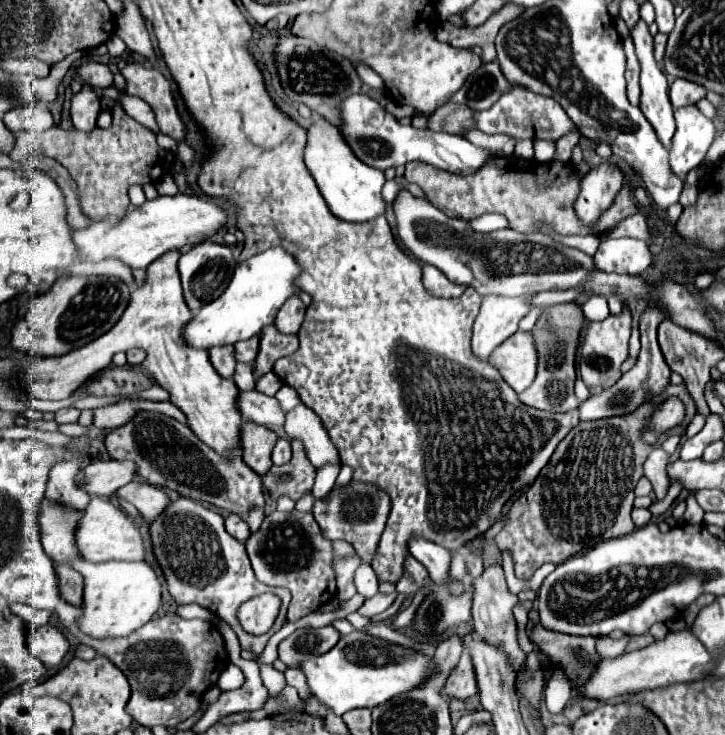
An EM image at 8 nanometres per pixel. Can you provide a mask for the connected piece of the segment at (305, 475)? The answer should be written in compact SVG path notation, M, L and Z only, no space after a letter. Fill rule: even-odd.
M291 440L292 457L287 465L271 467L271 471L263 477L263 487L269 489L271 497L289 495L295 502L305 493L312 490L316 469L308 464L303 443ZM279 475L289 475L287 481L281 481Z

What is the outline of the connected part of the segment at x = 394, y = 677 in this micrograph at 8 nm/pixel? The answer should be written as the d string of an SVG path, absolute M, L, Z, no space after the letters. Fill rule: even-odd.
M353 631L343 635L325 655L301 661L297 667L307 679L309 695L329 707L335 715L343 715L349 709L373 709L399 693L415 689L429 675L431 659L411 649L371 637L363 631Z

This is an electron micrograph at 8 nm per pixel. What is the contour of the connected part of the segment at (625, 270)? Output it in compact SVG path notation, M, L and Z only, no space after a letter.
M607 239L601 241L595 259L595 271L617 273L617 275L637 275L645 271L653 255L645 241L637 239Z

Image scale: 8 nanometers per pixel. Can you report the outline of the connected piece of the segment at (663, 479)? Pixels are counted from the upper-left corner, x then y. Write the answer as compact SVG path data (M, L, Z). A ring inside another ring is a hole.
M663 447L653 449L645 461L645 477L651 481L657 499L663 499L669 487L667 465L669 465L669 455L663 451Z

